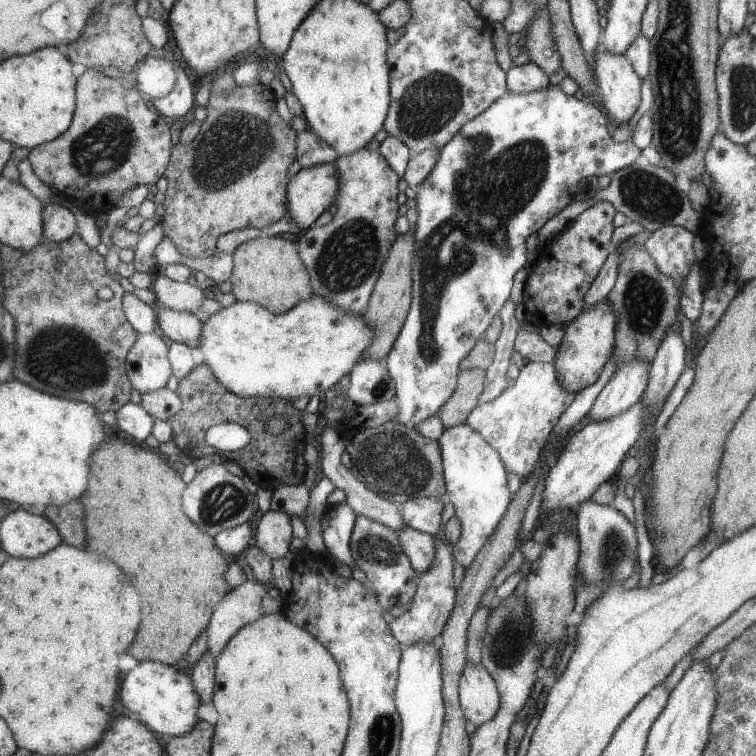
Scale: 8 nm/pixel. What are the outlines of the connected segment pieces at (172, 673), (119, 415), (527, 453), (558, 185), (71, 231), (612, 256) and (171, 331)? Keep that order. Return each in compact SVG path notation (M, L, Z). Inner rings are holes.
M138 661L139 664L125 673L121 685L120 701L123 706L139 716L145 726L149 726L159 736L178 737L187 734L197 725L195 710L199 708L197 690L194 690L192 680L187 674L179 672L175 665L156 663L153 661Z
M124 402L114 415L114 428L119 428L133 440L143 440L151 432L153 418L139 403Z
M539 361L524 362L517 378L514 378L494 399L478 404L468 412L465 422L473 427L485 440L497 450L505 468L518 475L523 480L532 472L536 460L549 438L550 431L558 424L561 414L574 402L575 394L561 388L559 376L551 363Z
M558 86L531 91L530 93L514 93L505 91L496 101L493 101L483 113L472 118L460 126L460 130L453 136L452 140L443 145L438 152L434 167L429 174L416 186L416 220L414 224L416 244L414 245L414 257L412 258L412 298L411 306L405 317L403 328L395 340L395 344L389 349L385 362L388 373L392 375L395 382L395 399L398 404L398 415L396 420L407 427L415 426L419 421L431 417L448 400L456 385L456 374L459 371L460 361L468 356L468 352L476 344L477 336L489 326L495 312L503 306L509 292L511 292L511 280L513 274L525 264L525 240L529 234L537 232L551 216L563 210L571 200L573 192L579 184L579 180L590 176L610 175L617 169L635 163L641 149L633 144L631 139L614 142L612 136L607 132L605 116L601 109L587 100L577 100L573 95L565 95Z
M56 203L44 207L44 238L54 243L69 240L77 233L77 218L67 208Z
M626 240L617 244L615 251L608 254L604 261L603 268L600 269L599 276L592 282L588 288L588 292L584 294L581 312L590 309L608 296L618 269L618 246L624 245L625 241Z
M157 305L156 310L158 314L156 326L161 329L165 338L185 343L185 346L190 348L198 344L202 322L197 316L185 311L174 311L161 305Z

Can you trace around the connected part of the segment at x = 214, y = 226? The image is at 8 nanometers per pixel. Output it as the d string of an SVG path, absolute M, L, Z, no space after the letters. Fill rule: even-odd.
M217 75L216 79L210 86L210 95L206 104L207 114L200 124L199 132L191 139L191 142L181 144L172 150L169 158L168 166L164 170L164 178L167 182L164 191L163 212L163 234L171 239L179 254L189 258L211 257L216 250L216 241L218 238L233 229L242 229L245 227L253 227L263 230L266 226L273 224L285 216L285 210L288 210L287 199L287 166L293 162L293 156L296 156L296 133L291 129L291 125L287 124L287 136L285 136L285 122L281 118L273 120L273 104L271 102L261 102L261 100L275 100L273 92L267 88L267 85L257 83L256 85L237 86L231 76Z

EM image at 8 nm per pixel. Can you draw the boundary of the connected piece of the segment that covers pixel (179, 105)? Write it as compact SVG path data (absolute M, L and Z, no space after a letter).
M162 48L154 49L153 55L150 57L163 57L171 61L175 69L176 81L165 96L150 98L149 102L152 102L156 110L160 112L159 114L163 114L163 116L179 119L179 116L187 115L187 112L190 112L189 108L193 106L193 88L191 88L189 78L185 76L185 71L179 68L177 62L173 61L171 51L165 51Z

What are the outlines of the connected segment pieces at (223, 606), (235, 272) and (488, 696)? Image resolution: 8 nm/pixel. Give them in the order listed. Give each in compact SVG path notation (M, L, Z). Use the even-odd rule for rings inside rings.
M246 580L228 593L213 608L213 620L206 632L206 645L214 658L227 641L246 624L257 620L264 612L261 596L271 592L269 586Z
M259 236L246 240L232 252L232 273L228 278L237 301L255 303L273 314L281 314L312 295L308 270L297 256L297 246L287 236Z
M467 663L459 680L459 701L466 720L479 726L500 706L496 681L481 663Z

